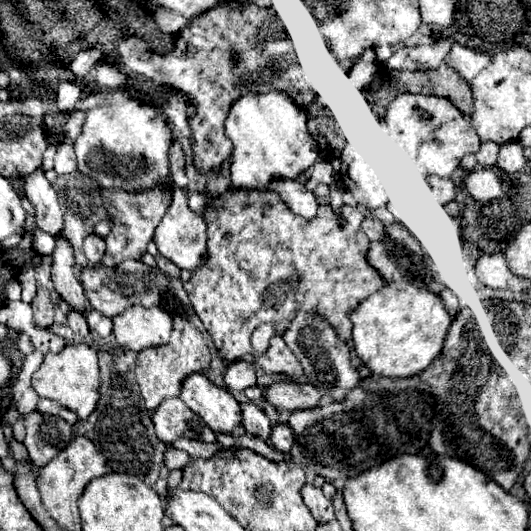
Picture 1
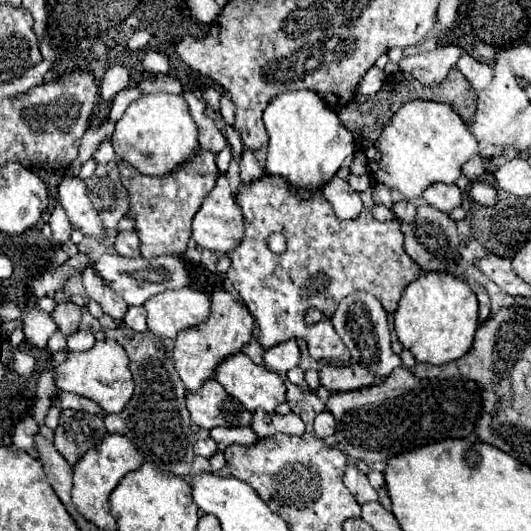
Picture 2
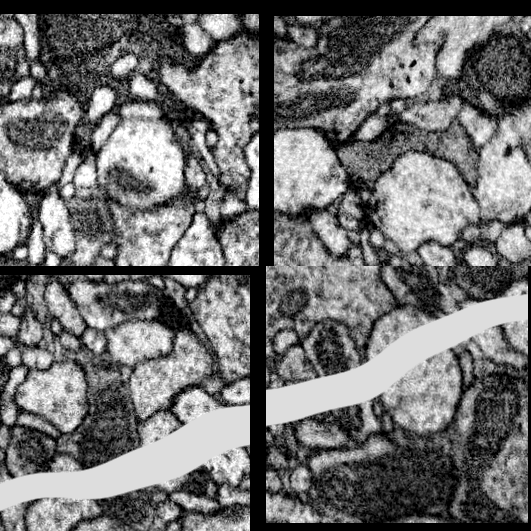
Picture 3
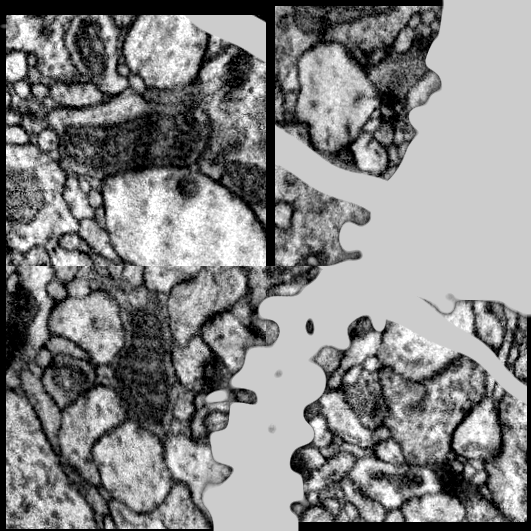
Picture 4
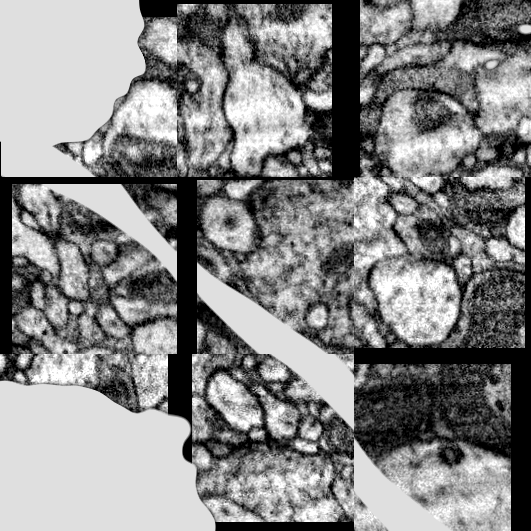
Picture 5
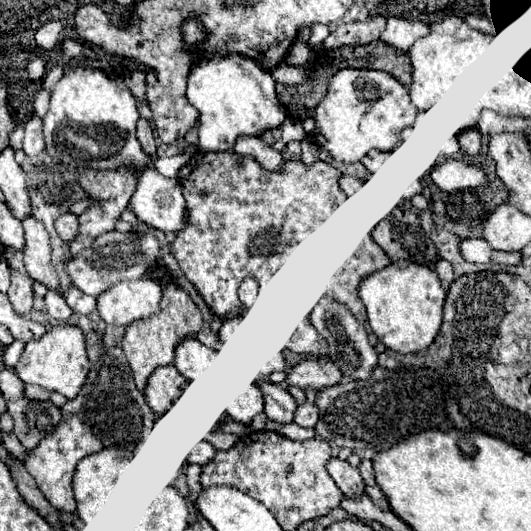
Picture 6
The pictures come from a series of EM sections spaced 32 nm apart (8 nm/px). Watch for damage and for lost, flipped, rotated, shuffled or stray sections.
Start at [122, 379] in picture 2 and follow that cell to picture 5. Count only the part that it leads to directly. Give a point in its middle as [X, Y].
[69, 372]

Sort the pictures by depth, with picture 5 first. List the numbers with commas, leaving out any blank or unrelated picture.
5, 6, 1, 3, 2, 4

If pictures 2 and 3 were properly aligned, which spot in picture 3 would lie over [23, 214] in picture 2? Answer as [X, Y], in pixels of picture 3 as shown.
[1, 233]

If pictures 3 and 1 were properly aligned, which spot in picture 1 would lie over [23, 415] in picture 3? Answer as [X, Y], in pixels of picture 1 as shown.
[39, 403]

